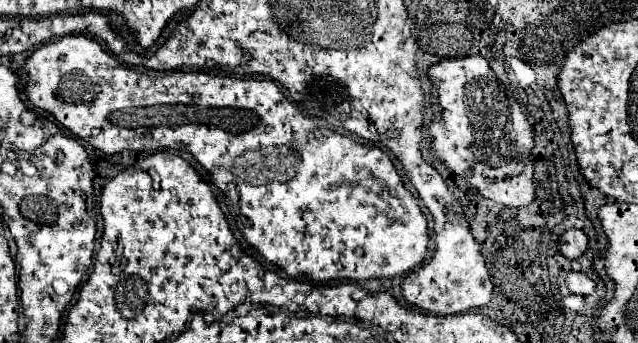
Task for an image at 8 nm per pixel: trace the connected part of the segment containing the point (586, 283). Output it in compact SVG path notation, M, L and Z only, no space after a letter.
M569 272L565 276L565 284L567 284L571 294L587 296L587 294L591 294L595 290L595 282L591 278L587 278L585 274L581 274L581 272Z

